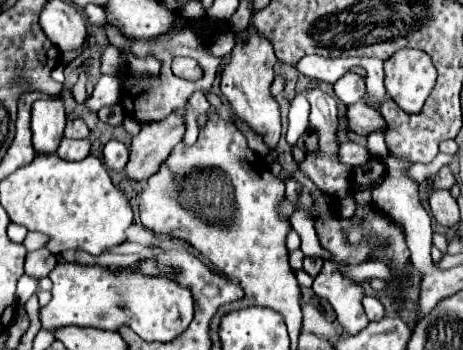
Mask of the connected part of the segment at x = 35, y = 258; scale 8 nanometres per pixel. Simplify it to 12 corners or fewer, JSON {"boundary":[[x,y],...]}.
{"boundary":[[46,248],[28,252],[26,274],[44,278],[56,258]]}

